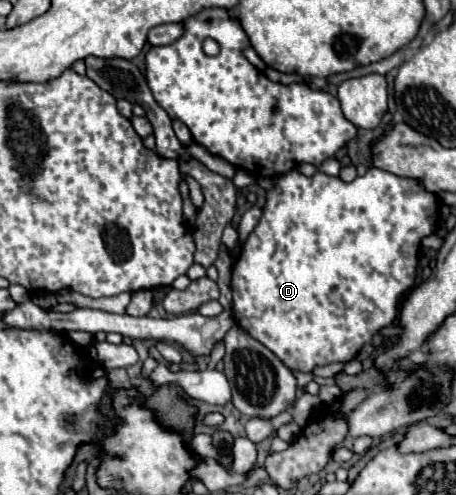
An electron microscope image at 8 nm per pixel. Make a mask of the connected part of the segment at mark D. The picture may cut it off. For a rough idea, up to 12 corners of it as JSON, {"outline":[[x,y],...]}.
{"outline":[[369,167],[271,179],[233,317],[289,369],[351,361],[439,199]]}

